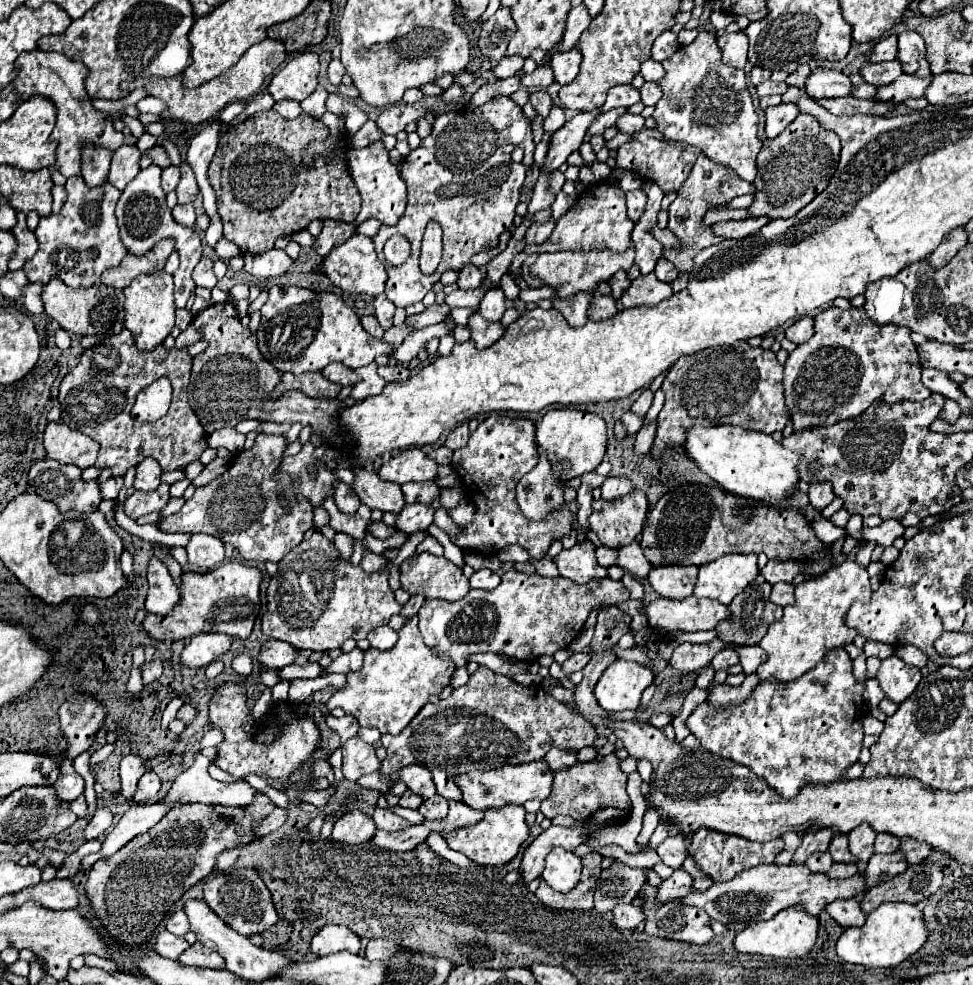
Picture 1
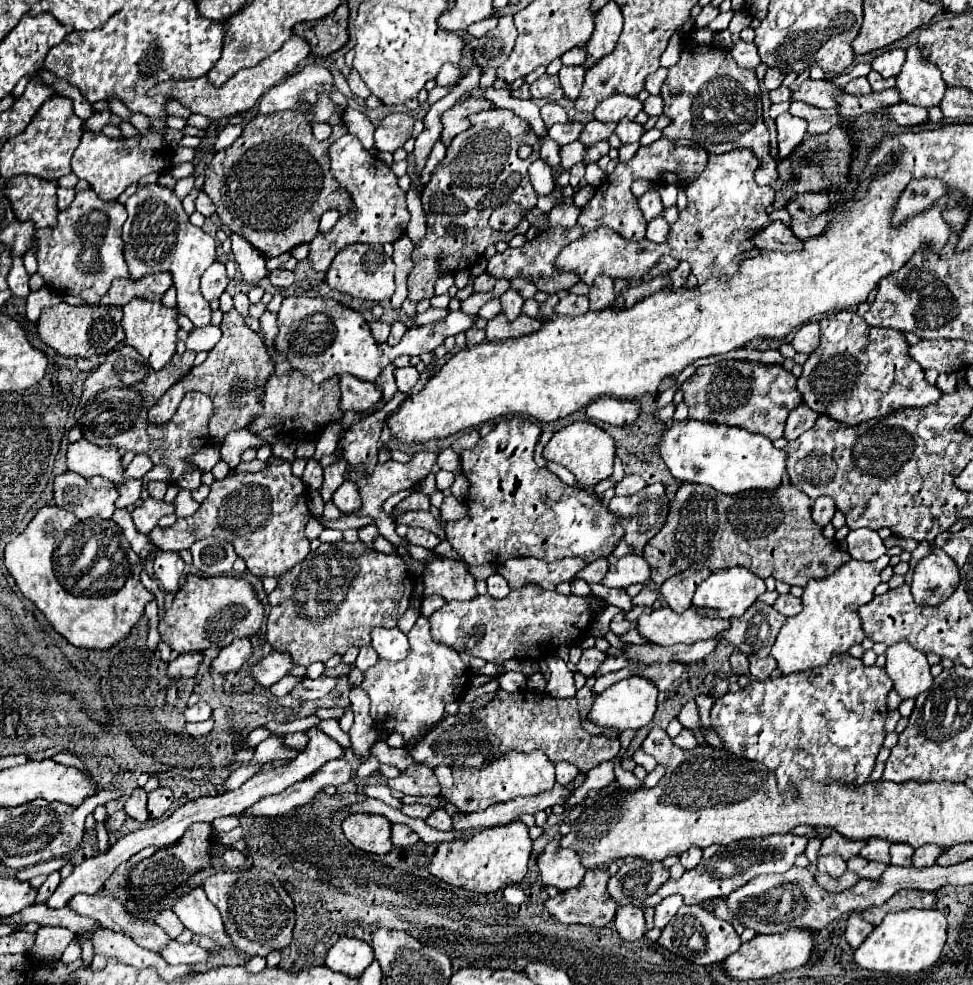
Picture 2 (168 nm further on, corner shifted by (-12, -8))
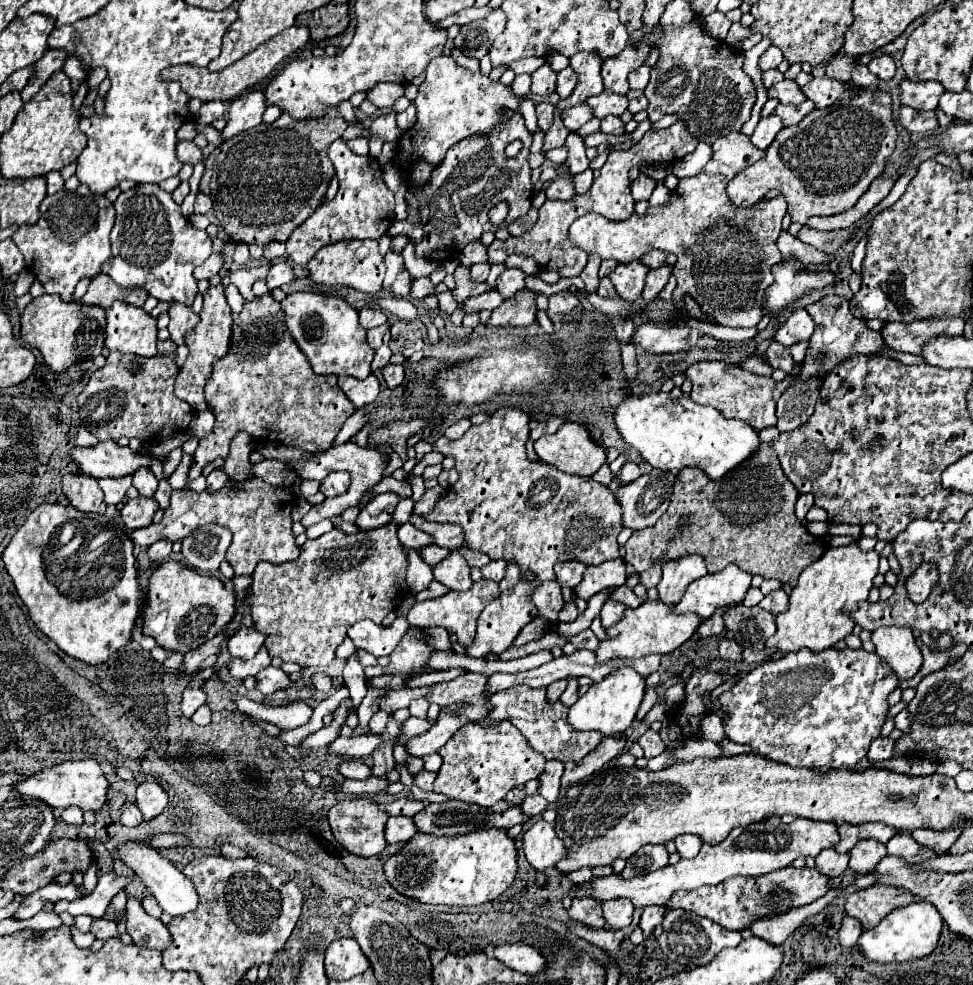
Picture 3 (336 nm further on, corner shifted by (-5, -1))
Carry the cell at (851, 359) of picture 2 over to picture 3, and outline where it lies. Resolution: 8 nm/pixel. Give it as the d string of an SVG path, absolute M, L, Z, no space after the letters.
M827 295L817 303L807 305L807 313L815 321L815 333L809 339L807 357L801 363L801 371L799 371L801 381L807 381L811 377L817 377L819 381L823 381L833 369L837 369L847 359L855 355L879 355L883 349L887 349L881 333L871 331L863 319L853 317L849 311L849 303L843 297Z

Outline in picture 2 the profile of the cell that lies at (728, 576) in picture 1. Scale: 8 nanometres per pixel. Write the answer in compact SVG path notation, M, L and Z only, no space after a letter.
M734 566L730 570L712 572L712 576L698 586L692 606L712 608L712 616L718 618L738 618L764 592L764 580L750 574L746 568Z

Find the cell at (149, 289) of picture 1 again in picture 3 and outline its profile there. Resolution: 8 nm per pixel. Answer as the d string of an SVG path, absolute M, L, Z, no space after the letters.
M115 301L107 309L105 347L141 357L157 355L157 319L145 309Z

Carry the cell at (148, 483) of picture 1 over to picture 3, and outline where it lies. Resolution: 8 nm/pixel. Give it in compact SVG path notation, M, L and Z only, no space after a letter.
M143 467L133 473L133 485L139 489L139 495L153 497L153 493L157 489L157 477L147 467Z

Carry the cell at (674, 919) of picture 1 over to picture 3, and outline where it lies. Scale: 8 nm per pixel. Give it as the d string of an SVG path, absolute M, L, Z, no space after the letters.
M669 909L663 919L663 933L657 937L661 951L671 959L681 965L705 965L709 963L721 949L725 947L735 947L741 943L741 933L737 931L727 931L719 923L705 919L705 917L695 917L683 909Z

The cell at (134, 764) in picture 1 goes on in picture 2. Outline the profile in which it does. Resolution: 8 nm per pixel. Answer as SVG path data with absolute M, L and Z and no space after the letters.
M136 788L132 792L132 796L126 800L124 806L126 814L138 822L146 822L148 820L148 810L146 810L146 792L142 788Z

